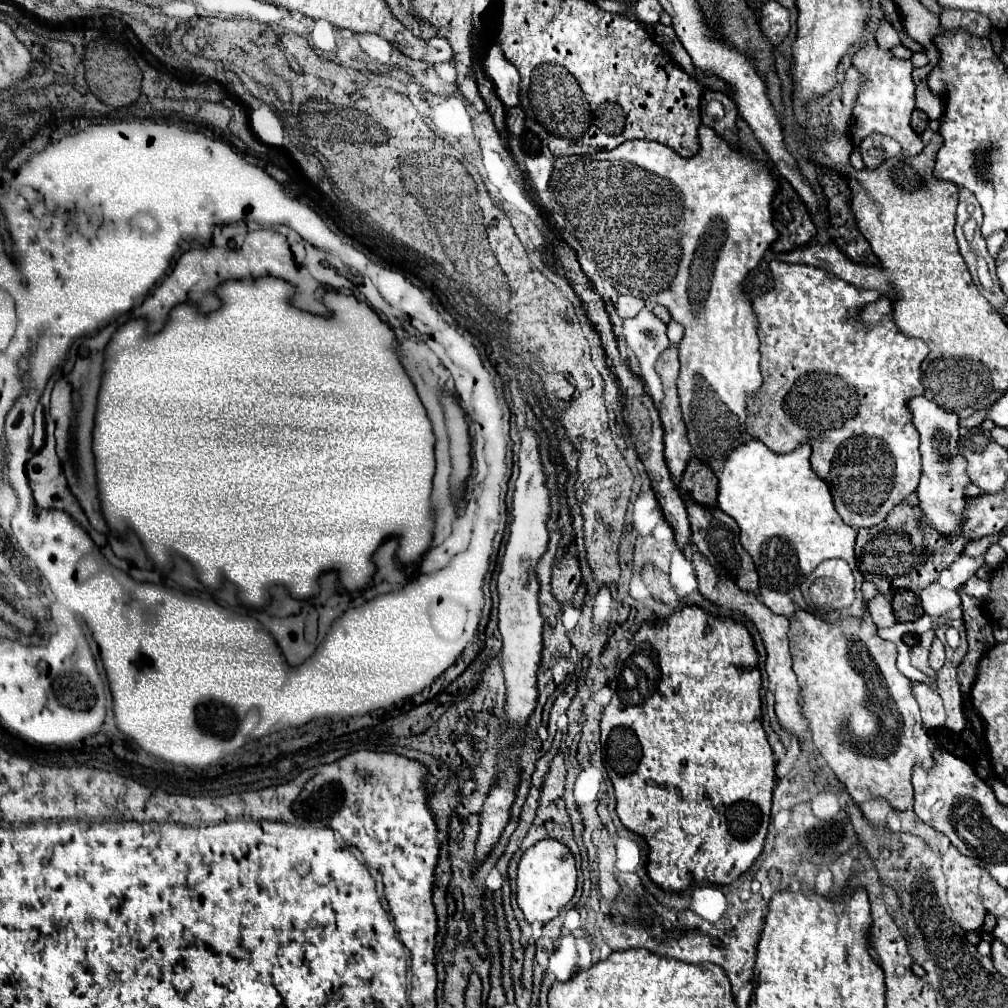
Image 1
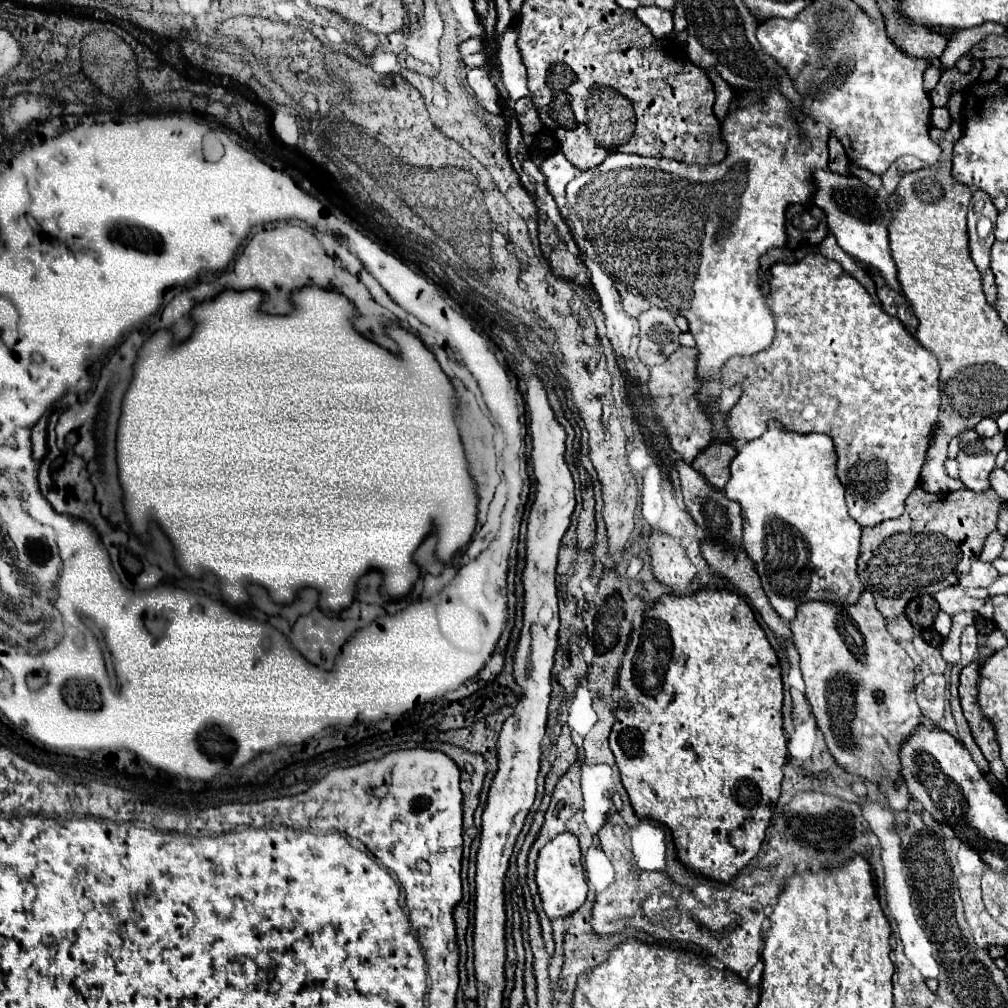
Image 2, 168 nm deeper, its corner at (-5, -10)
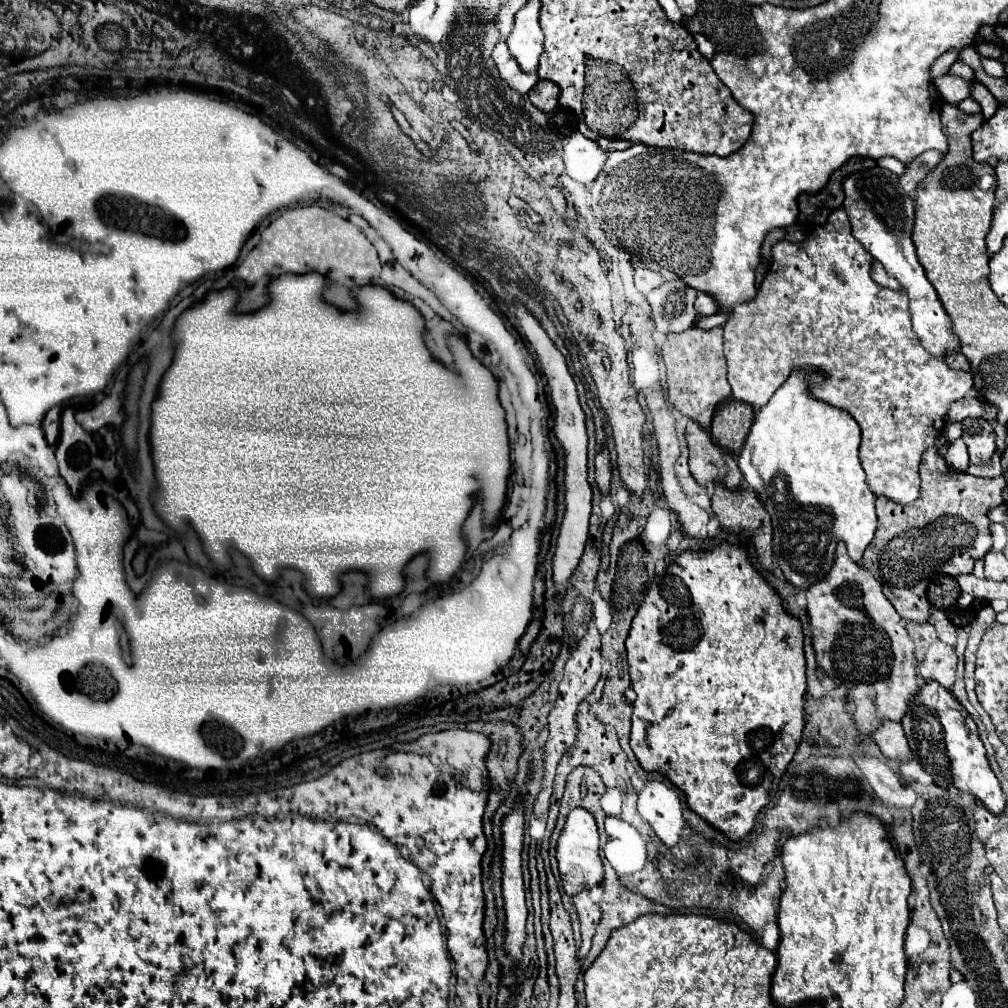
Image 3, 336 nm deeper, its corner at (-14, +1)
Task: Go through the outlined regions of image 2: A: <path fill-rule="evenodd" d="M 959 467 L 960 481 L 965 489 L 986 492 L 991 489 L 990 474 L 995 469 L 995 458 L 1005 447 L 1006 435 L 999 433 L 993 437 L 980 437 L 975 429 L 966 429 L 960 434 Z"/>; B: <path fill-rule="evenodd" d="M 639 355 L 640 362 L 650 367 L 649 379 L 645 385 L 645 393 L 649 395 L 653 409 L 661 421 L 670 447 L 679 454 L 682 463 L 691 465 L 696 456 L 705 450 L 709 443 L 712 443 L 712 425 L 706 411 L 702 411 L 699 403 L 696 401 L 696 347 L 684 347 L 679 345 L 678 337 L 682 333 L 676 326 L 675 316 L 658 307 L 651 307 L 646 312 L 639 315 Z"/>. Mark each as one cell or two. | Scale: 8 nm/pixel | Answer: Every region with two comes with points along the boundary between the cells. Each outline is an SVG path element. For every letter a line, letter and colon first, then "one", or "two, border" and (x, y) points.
A: one
B: two, border (679, 345), (662, 363), (650, 367)

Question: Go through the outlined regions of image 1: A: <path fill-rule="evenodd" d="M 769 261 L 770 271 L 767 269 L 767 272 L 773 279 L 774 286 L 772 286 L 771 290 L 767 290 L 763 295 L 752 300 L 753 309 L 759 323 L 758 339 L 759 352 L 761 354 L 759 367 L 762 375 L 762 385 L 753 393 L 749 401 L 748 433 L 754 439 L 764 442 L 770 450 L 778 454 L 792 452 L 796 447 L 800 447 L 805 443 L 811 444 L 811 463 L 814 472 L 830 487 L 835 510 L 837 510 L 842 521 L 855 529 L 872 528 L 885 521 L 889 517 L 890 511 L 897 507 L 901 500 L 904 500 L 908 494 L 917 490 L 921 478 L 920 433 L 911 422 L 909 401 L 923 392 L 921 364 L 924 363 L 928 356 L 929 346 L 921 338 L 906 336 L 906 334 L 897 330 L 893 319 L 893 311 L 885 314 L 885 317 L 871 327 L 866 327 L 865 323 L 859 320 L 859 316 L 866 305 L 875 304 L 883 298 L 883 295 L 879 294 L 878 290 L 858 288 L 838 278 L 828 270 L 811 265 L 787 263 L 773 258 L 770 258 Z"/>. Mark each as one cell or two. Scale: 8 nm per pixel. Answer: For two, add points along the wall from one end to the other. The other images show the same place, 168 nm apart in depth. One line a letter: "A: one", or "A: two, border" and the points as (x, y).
A: one

